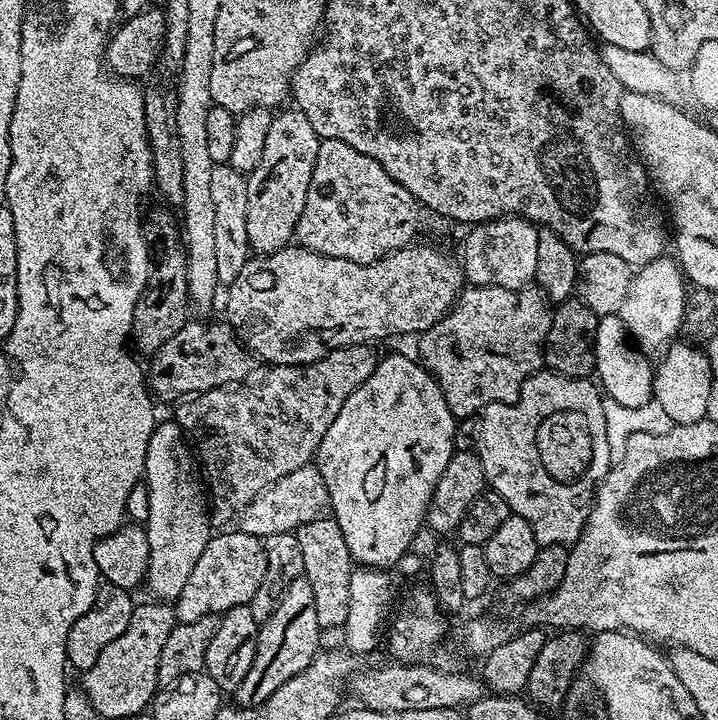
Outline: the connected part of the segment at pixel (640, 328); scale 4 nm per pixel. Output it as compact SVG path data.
M662 255L633 271L630 290L626 290L626 302L622 302L618 315L629 337L645 356L662 358L668 353L669 345L680 336L680 323L689 291L684 269L671 255Z

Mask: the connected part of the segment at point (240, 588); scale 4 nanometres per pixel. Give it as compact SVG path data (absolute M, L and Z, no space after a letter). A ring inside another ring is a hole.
M239 530L213 535L190 572L186 586L174 600L177 621L198 622L198 618L220 616L234 606L251 605L265 574L266 550L261 537Z

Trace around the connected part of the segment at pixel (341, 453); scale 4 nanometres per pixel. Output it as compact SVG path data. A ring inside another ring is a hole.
M388 356L385 360L383 357L377 363L374 374L370 374L370 378L366 378L366 382L362 382L362 386L358 386L358 390L354 390L354 394L350 394L350 398L346 398L342 410L338 410L338 418L334 418L334 422L330 422L330 430L326 430L326 438L322 438L322 442L318 446L314 464L315 467L319 468L322 478L326 482L331 515L338 522L338 526L346 538L346 546L357 565L388 570L391 569L391 564L399 565L403 557L410 552L413 547L411 544L415 542L420 527L422 529L425 527L425 513L429 505L433 503L435 488L438 486L442 472L446 469L447 463L450 462L454 449L457 447L455 445L456 424L458 424L457 417L453 416L449 410L446 398L436 384L436 378L428 373L427 368L420 363L419 359L413 357L412 360L408 356Z

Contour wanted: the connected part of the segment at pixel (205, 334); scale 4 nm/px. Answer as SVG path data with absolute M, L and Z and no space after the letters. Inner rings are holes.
M185 322L176 331L174 338L165 342L150 357L150 364L152 364L150 388L157 397L160 395L172 400L175 396L185 398L210 388L235 386L249 379L248 371L251 370L252 363L254 363L252 353L245 349L226 322L220 322L220 324ZM184 344L193 344L196 348L187 348Z

